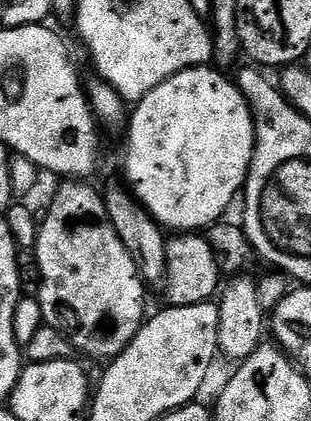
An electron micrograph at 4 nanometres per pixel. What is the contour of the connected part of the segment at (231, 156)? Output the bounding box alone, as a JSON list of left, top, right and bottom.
[124,66,256,234]

